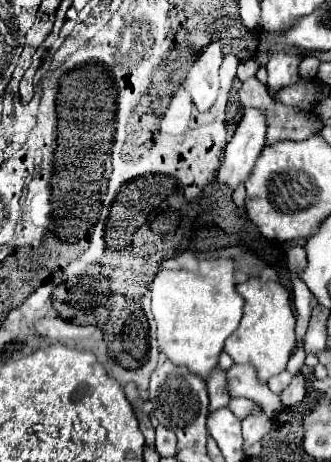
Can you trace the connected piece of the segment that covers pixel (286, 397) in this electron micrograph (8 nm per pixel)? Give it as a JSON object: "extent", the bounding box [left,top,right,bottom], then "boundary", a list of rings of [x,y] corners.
{"extent":[281,374,307,406],"boundary":[[[297,374],[297,376],[293,376],[291,384],[281,392],[281,402],[285,406],[295,406],[303,400],[305,392],[307,392],[307,378],[305,378],[305,374]]]}

